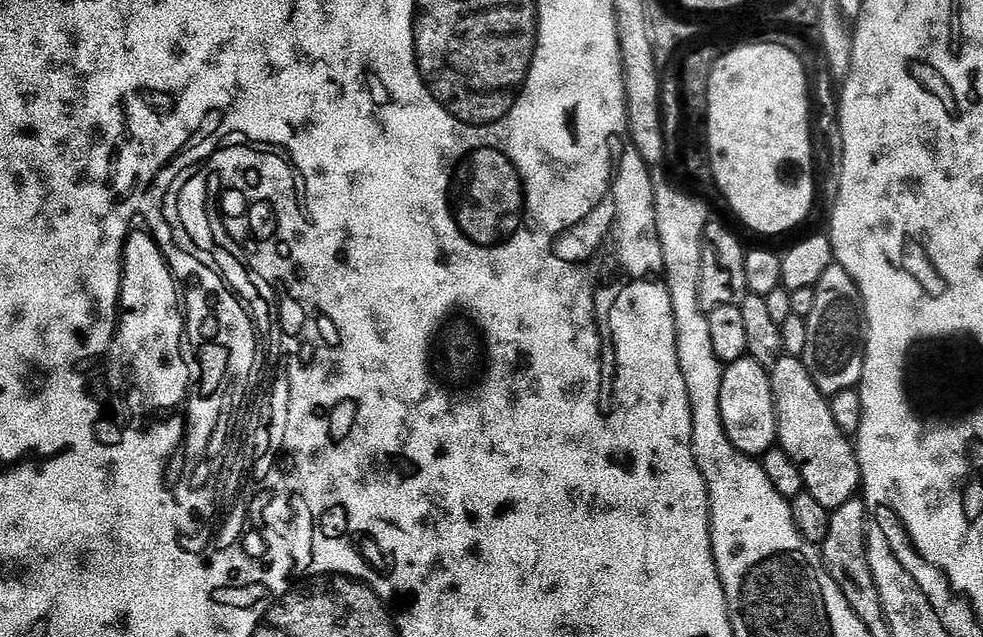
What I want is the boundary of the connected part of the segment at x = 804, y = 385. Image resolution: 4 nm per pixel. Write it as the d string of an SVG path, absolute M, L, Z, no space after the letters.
M781 355L771 365L772 401L776 404L776 438L780 451L787 454L798 466L800 477L804 483L804 491L809 492L814 502L822 502L829 510L841 508L847 500L857 495L860 486L860 469L856 467L856 454L853 445L840 433L832 412L828 409L829 401L820 395L814 382L804 369L803 359Z

